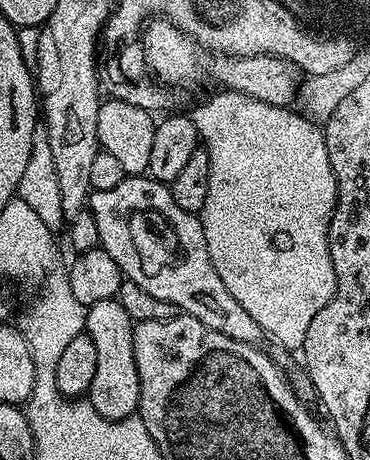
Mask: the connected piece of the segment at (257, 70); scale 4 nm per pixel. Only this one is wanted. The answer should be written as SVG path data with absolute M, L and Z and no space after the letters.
M155 18L144 27L141 33L143 60L152 77L164 86L174 86L183 90L186 84L199 84L208 76L220 89L240 92L249 98L269 102L278 108L294 105L299 92L301 73L295 65L276 56L221 56L208 54L191 37L186 36L166 18Z

